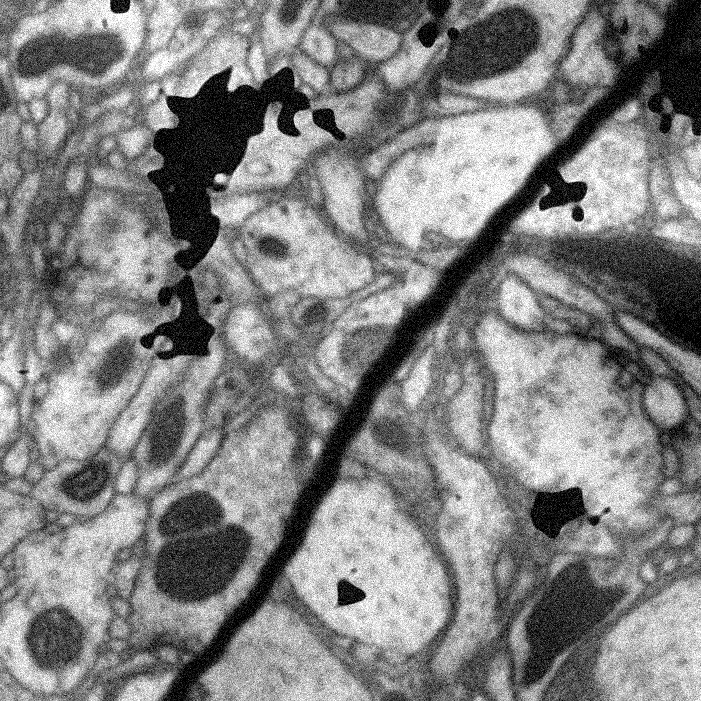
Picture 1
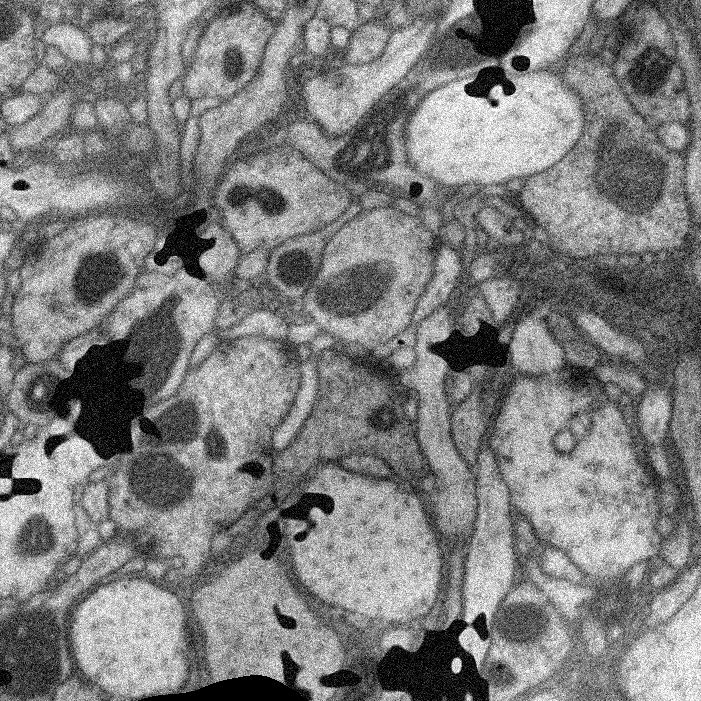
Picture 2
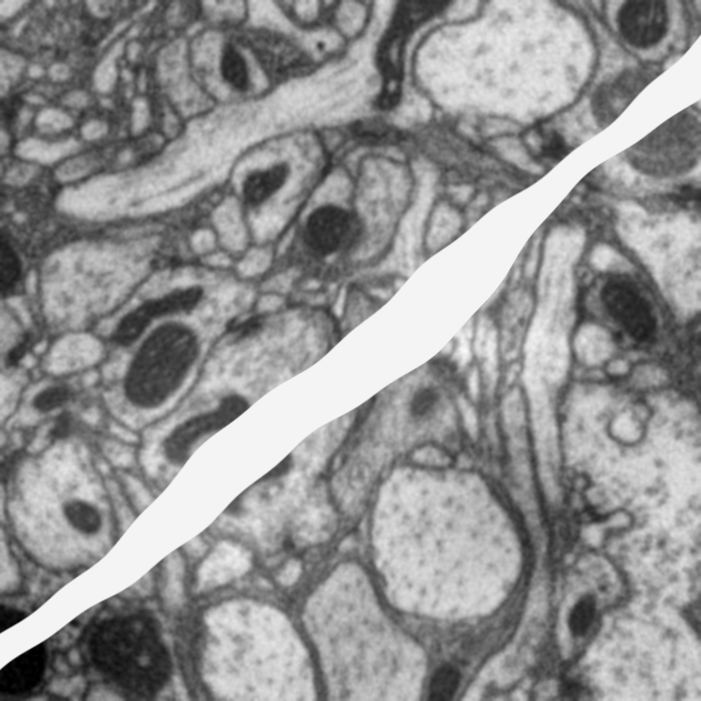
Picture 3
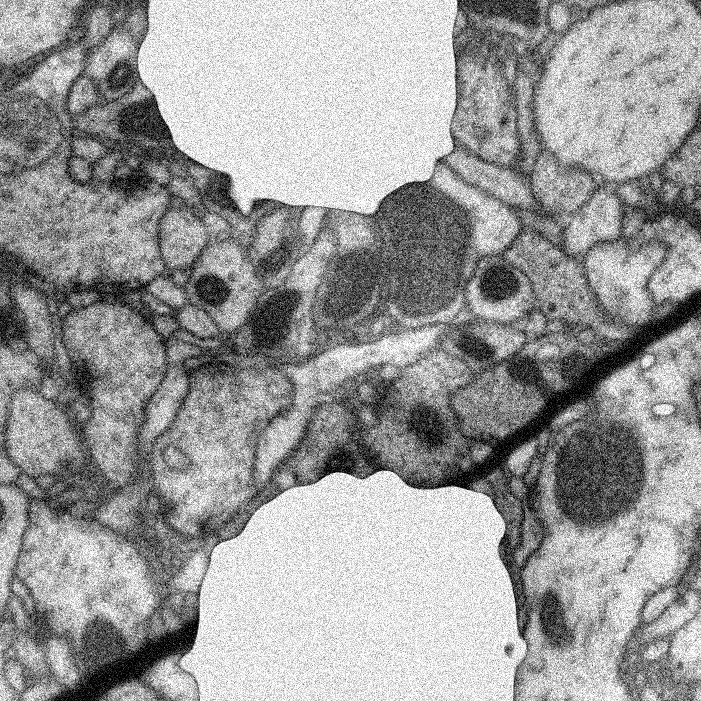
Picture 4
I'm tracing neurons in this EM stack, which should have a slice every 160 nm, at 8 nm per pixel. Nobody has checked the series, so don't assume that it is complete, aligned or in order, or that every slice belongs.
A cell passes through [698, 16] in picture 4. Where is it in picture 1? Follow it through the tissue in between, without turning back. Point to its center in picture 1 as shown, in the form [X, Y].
[454, 178]

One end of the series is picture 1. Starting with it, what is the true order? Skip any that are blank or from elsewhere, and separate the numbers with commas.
1, 2, 3, 4

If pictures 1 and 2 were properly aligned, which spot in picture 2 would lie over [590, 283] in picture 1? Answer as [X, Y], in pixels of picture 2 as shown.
[603, 308]

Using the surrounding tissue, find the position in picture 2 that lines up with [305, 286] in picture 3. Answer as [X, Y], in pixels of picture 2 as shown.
[278, 322]

